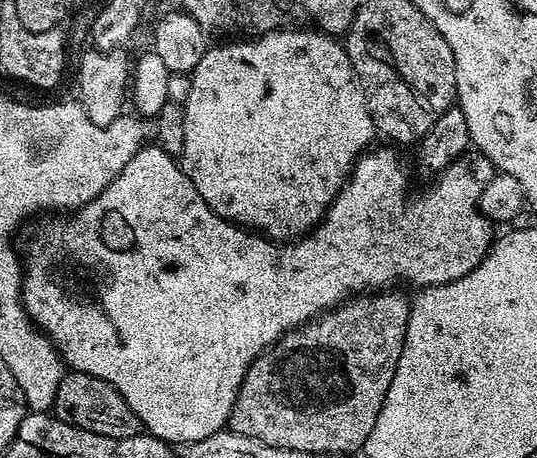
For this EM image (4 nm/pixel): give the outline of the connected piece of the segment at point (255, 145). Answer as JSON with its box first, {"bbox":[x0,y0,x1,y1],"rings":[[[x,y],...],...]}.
{"bbox":[178,29,377,241],"rings":[[[297,29],[294,31],[271,31],[268,35],[261,35],[253,38],[251,41],[244,41],[248,43],[228,43],[225,47],[216,47],[216,45],[209,46],[208,50],[204,52],[202,61],[198,61],[198,65],[190,72],[192,76],[192,88],[190,89],[190,97],[183,103],[184,117],[185,117],[185,147],[184,151],[178,156],[180,168],[186,173],[186,177],[190,177],[190,181],[199,187],[202,201],[206,201],[208,208],[215,212],[218,217],[228,220],[229,223],[235,223],[237,227],[243,227],[247,230],[257,232],[272,241],[295,241],[308,234],[321,219],[328,214],[328,207],[331,206],[336,199],[336,194],[344,188],[344,182],[348,180],[348,176],[352,174],[352,164],[364,154],[368,143],[372,139],[372,135],[377,134],[376,126],[372,120],[370,109],[366,105],[366,97],[364,90],[361,89],[359,83],[356,82],[356,74],[352,71],[350,65],[350,57],[348,56],[345,44],[337,41],[333,36],[321,33],[316,29]]]}

